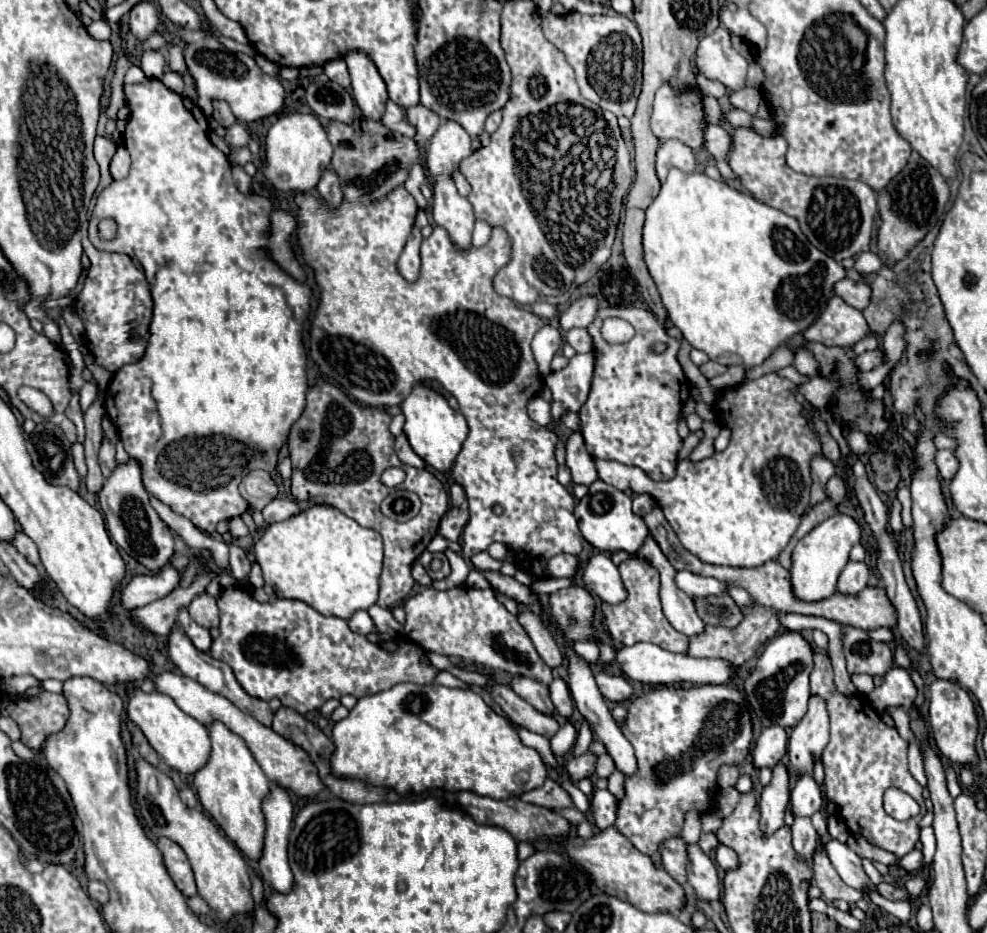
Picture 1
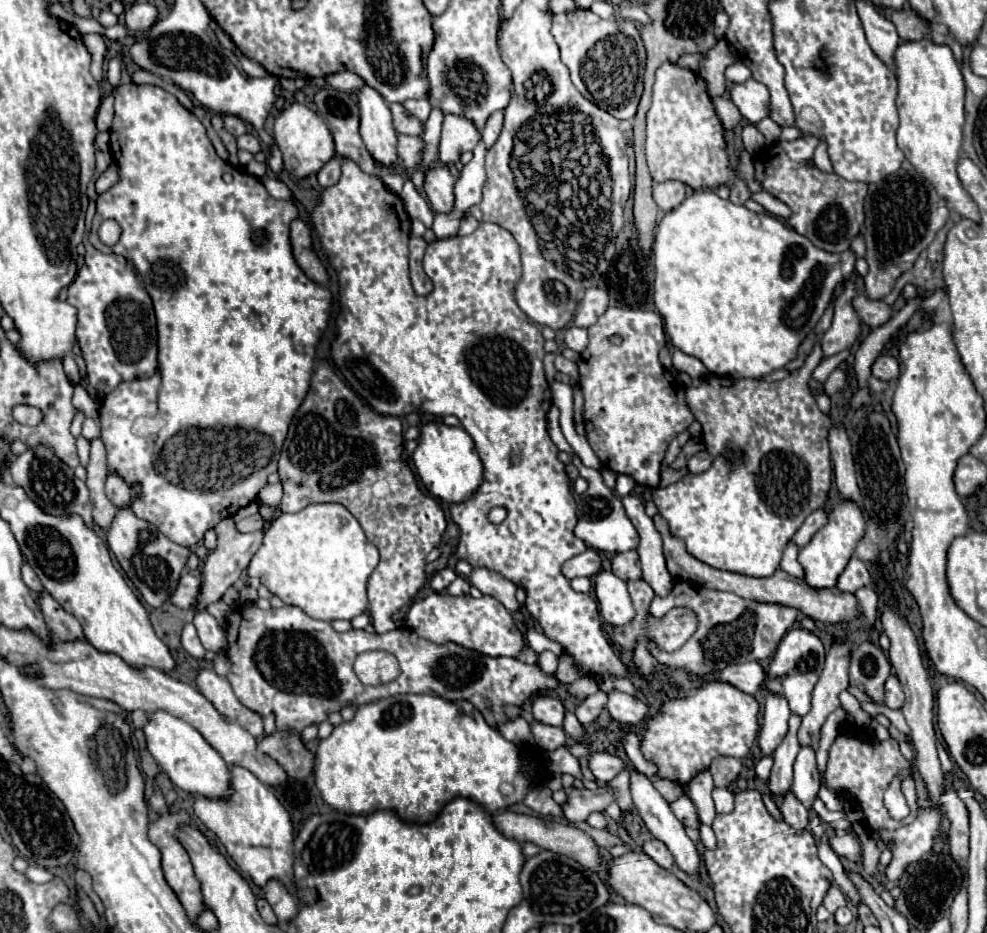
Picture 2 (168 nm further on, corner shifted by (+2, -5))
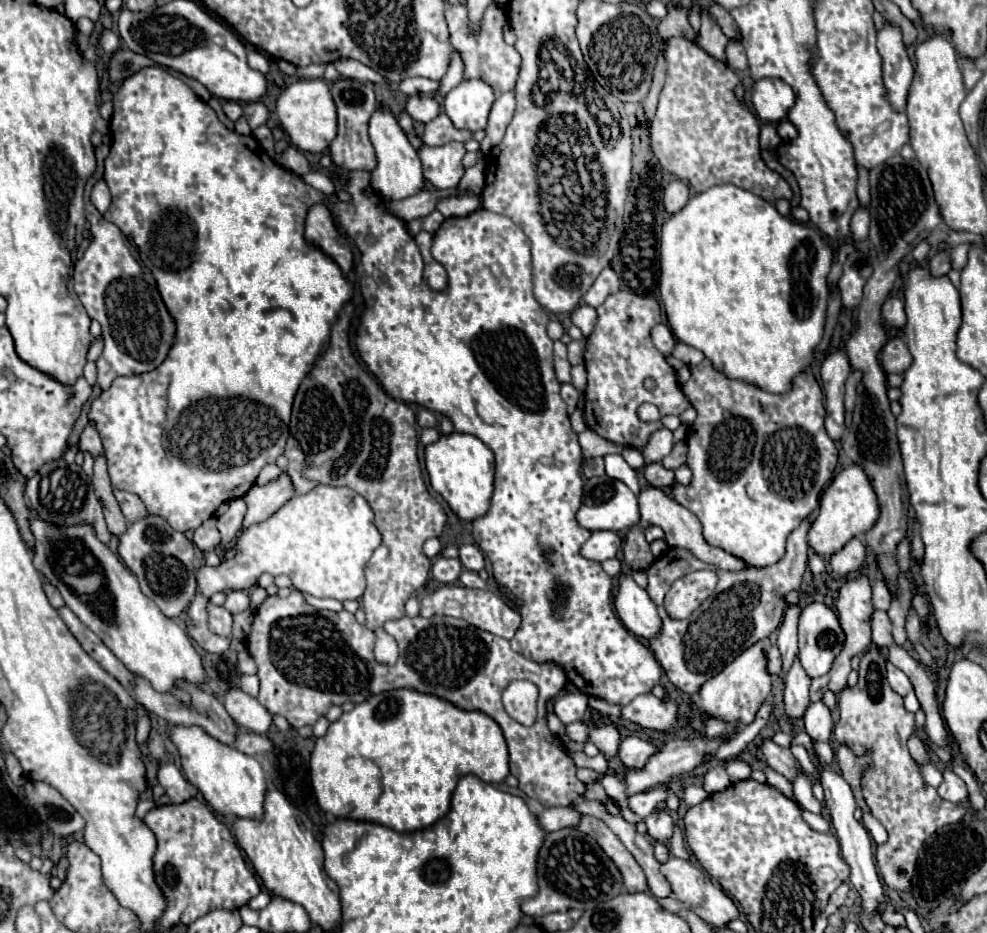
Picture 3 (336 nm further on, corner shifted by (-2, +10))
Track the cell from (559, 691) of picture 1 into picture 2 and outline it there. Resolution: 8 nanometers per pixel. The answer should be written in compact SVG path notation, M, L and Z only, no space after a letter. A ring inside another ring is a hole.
M566 710L564 712L564 732L568 734L568 736L572 736L572 738L576 738L576 740L584 740L584 728L582 728L582 724L578 722L578 718L576 718L576 714L574 712L570 712L570 710Z

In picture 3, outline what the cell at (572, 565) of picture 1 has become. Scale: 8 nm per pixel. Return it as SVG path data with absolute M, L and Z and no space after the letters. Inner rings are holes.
M594 531L592 537L584 543L582 555L592 561L606 561L618 555L622 539L614 531Z

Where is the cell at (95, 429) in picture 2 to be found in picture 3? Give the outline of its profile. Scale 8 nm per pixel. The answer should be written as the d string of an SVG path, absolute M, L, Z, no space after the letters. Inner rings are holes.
M88 423L86 425L86 429L82 431L82 435L80 435L80 441L78 441L78 449L82 451L82 453L90 453L94 459L96 457L102 457L102 441L100 441L100 437L98 437L98 433L96 433L96 427L92 425L92 423Z

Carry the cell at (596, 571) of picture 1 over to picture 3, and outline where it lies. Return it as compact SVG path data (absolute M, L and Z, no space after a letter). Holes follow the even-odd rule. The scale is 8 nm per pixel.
M620 575L620 585L614 605L622 623L630 633L646 641L658 637L662 629L662 619L658 615L656 603L642 587L634 583L632 575Z

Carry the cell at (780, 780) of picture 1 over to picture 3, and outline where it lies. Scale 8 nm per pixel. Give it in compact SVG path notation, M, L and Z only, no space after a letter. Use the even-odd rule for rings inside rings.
M798 655L786 673L786 689L784 689L784 705L786 705L786 715L792 721L802 719L804 709L810 705L808 699L808 689L810 689L810 677L802 669Z

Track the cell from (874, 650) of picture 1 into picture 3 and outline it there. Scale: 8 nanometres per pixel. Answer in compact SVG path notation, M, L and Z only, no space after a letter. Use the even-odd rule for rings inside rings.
M876 645L868 649L860 659L856 687L848 687L838 695L840 721L834 727L838 745L846 745L854 755L870 753L872 763L862 773L862 793L870 807L870 813L884 825L888 839L876 847L876 865L882 881L898 891L912 889L916 873L916 859L922 843L940 827L960 823L968 809L962 803L944 801L934 787L926 785L920 767L908 753L906 741L916 733L914 713L904 709L902 697L886 681L886 659Z

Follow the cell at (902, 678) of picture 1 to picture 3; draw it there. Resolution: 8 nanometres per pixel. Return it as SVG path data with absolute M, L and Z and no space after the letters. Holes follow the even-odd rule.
M890 661L886 663L886 671L888 671L888 683L890 687L898 693L898 695L908 695L908 691L912 691L912 683L906 677L906 673L902 673L898 667L894 667Z

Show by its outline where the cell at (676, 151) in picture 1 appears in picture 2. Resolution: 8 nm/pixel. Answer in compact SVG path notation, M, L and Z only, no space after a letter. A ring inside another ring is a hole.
M680 180L654 182L652 196L654 196L654 202L658 204L660 210L670 212L672 208L676 208L676 204L680 204L680 200L684 200L684 196L686 196L686 184L680 182Z

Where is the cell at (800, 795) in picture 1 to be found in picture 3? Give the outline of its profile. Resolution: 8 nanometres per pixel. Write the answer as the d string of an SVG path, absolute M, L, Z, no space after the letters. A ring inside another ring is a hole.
M816 701L816 703L808 705L808 709L804 713L804 727L814 741L828 741L830 739L834 721L832 721L830 709L824 705L824 701Z

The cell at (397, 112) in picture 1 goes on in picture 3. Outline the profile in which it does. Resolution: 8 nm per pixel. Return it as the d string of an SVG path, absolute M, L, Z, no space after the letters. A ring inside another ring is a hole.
M420 95L420 97L408 97L406 111L414 121L428 123L442 113L442 105L432 95Z

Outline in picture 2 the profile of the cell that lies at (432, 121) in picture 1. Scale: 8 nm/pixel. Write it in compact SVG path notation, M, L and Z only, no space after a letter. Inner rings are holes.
M422 98L422 100L406 100L406 102L404 102L404 108L406 108L412 116L416 116L422 124L428 120L430 110L432 110L426 98Z

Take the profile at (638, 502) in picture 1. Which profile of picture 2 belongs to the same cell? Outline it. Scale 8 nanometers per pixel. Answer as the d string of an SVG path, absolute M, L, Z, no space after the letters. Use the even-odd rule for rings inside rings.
M628 494L626 498L622 498L622 504L630 522L640 534L640 544L636 552L640 554L642 562L642 578L652 586L658 596L668 596L674 588L674 578L670 576L664 562L660 534L656 532L652 518L644 512L644 500L640 496Z

